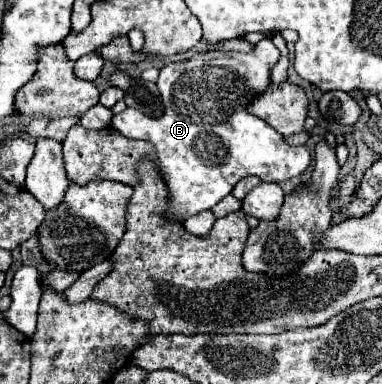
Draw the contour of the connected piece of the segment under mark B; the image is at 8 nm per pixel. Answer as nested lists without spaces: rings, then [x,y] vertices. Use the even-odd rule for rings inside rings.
[[[271,39],[259,42],[255,51],[239,53],[239,51],[199,51],[187,61],[169,63],[161,69],[157,79],[159,93],[163,97],[163,115],[147,117],[137,109],[125,109],[123,113],[113,117],[113,127],[121,131],[129,139],[147,139],[155,145],[161,171],[165,173],[165,181],[173,195],[175,217],[185,219],[189,215],[211,209],[223,197],[227,197],[239,179],[255,175],[265,183],[279,183],[291,177],[301,175],[311,165],[311,153],[307,147],[291,147],[285,139],[275,133],[265,121],[247,113],[247,105],[253,97],[267,89],[271,83],[269,69],[278,61],[278,49]]]

